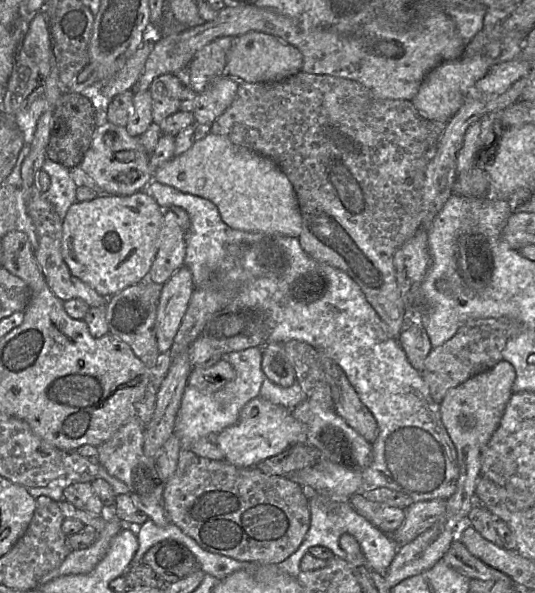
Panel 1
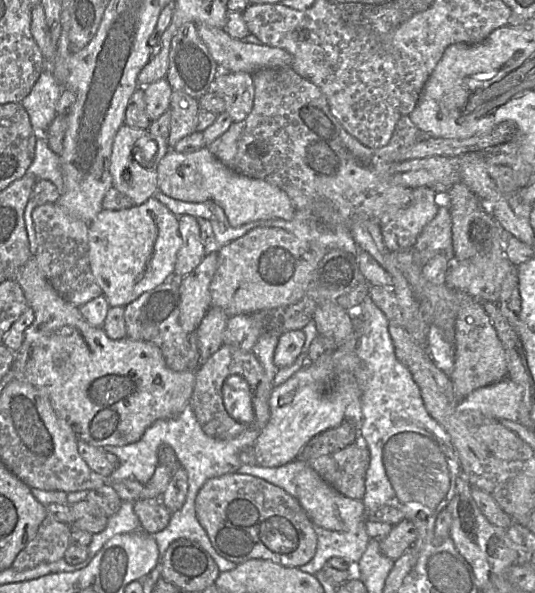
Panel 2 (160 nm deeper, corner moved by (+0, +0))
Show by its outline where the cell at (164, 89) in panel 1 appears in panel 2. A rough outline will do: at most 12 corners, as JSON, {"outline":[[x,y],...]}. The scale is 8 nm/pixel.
{"outline":[[173,90],[168,137],[171,149],[197,131],[198,100]]}

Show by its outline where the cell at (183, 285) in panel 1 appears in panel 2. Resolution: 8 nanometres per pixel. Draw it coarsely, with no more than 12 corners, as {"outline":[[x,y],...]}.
{"outline":[[217,252],[180,278],[179,322],[194,333],[211,308]]}

